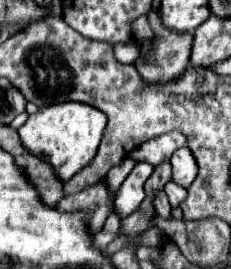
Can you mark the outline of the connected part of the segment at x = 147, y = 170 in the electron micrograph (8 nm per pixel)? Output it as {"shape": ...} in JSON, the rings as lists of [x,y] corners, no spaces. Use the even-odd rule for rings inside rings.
{"shape":[[[137,163],[133,171],[127,175],[127,179],[123,181],[121,189],[113,199],[113,212],[117,213],[120,219],[129,216],[141,205],[141,201],[145,199],[143,185],[151,173],[153,173],[151,163]]]}

